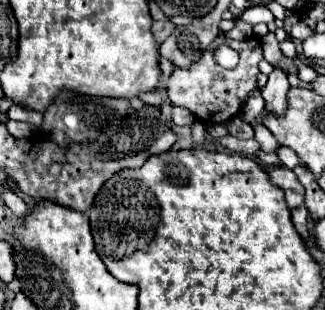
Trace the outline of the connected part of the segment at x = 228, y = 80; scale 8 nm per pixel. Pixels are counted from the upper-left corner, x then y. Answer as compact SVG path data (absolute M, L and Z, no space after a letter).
M256 36L248 40L232 40L232 48L240 54L240 62L232 70L224 70L214 60L214 50L208 50L192 70L174 70L168 82L168 98L174 106L190 110L204 124L224 124L238 116L250 92L256 90L258 62L262 60L262 44Z

